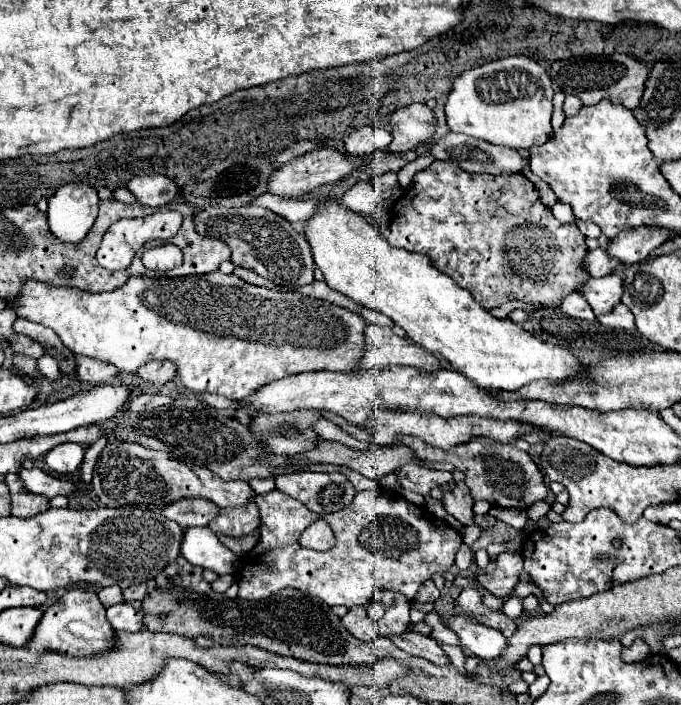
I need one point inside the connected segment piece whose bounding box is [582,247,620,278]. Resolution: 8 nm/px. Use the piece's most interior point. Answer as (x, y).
(596, 262)

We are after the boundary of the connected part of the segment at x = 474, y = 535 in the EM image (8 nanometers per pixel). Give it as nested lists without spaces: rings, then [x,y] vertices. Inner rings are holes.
[[[468,525],[468,527],[462,527],[460,533],[464,537],[464,543],[466,545],[472,545],[482,535],[482,527],[480,525]]]

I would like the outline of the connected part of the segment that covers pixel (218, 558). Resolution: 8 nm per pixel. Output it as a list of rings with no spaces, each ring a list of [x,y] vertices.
[[[186,527],[180,555],[194,565],[216,571],[218,575],[232,575],[238,569],[238,557],[224,547],[208,527]]]

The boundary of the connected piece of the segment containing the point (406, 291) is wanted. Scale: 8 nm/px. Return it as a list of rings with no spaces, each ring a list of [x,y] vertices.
[[[328,199],[326,205],[320,207],[306,221],[306,235],[316,265],[324,273],[324,281],[330,289],[348,295],[360,305],[378,309],[380,313],[388,315],[396,325],[400,325],[408,333],[412,341],[416,341],[430,353],[442,355],[446,361],[450,361],[454,371],[466,375],[476,385],[498,391],[518,391],[526,383],[540,379],[546,379],[550,385],[564,385],[566,381],[584,377],[582,371],[586,371],[586,367],[566,347],[542,341],[510,319],[494,317],[488,309],[474,301],[470,291],[458,287],[448,275],[432,267],[424,255],[392,247],[362,215],[340,207],[336,199]]]

